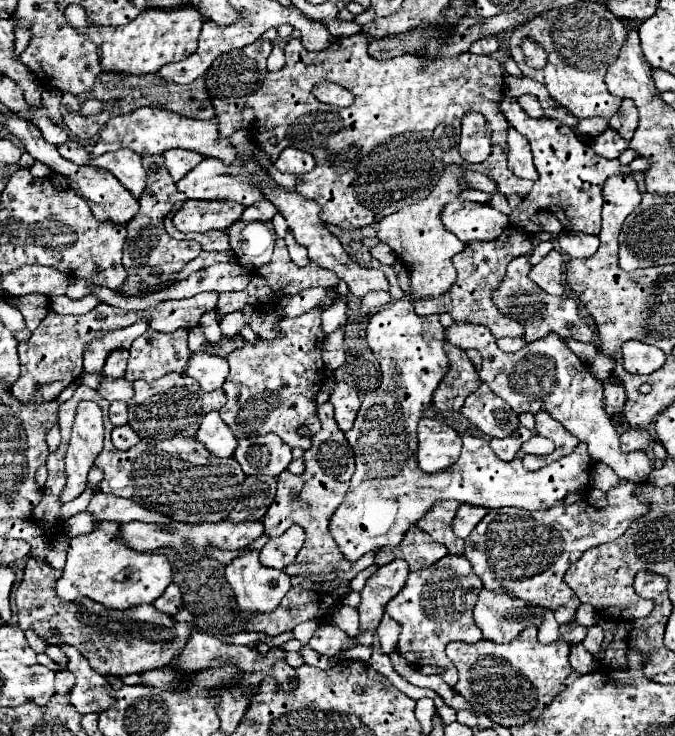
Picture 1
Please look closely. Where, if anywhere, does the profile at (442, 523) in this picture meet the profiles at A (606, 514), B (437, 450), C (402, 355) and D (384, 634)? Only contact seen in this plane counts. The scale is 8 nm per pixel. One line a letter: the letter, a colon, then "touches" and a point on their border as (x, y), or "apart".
A: touches (464, 547)
B: apart
C: touches (434, 506)
D: apart

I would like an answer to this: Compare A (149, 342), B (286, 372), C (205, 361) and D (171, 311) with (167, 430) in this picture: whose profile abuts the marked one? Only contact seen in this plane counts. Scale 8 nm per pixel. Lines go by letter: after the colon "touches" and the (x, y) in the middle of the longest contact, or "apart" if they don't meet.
A: touches (158, 377)
B: touches (225, 397)
C: touches (200, 385)
D: apart

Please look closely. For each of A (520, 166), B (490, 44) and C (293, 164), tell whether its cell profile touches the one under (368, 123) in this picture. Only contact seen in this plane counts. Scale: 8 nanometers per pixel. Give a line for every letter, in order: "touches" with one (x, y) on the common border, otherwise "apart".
A: touches (506, 160)
B: touches (479, 54)
C: touches (303, 151)

